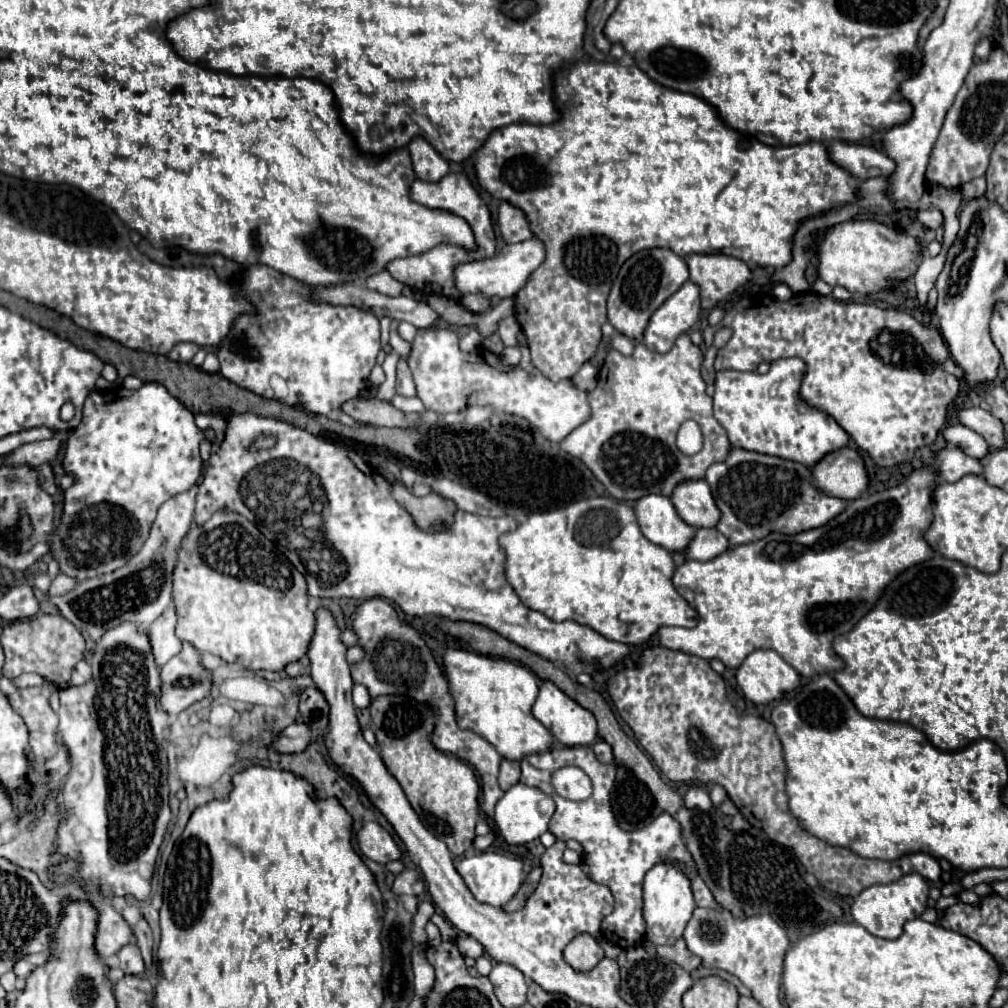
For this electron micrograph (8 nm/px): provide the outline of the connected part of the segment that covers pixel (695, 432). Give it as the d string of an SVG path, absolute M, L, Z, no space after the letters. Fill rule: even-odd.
M694 421L682 423L678 437L676 437L676 445L682 453L696 455L702 449L702 433L700 433L698 423L694 423Z

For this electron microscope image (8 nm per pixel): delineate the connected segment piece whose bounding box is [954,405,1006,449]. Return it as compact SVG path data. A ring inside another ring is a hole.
M962 405L962 407L954 407L954 413L956 413L956 417L962 425L966 425L968 429L980 433L990 447L1002 449L1006 445L1002 421L992 417L988 411L980 409L980 407Z

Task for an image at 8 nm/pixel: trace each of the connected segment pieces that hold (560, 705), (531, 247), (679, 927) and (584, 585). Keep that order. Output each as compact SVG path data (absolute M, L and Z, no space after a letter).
M544 681L540 687L532 715L554 735L560 745L592 745L596 739L594 715L550 681Z
M532 237L522 243L504 245L494 257L490 259L478 259L470 263L458 263L454 267L454 287L460 291L460 295L482 295L486 299L506 299L514 297L520 287L524 287L530 273L544 261L544 245L540 239Z
M656 863L644 877L644 921L646 921L646 941L650 945L646 947L654 947L654 945L668 945L668 943L674 943L678 937L682 937L684 933L684 927L688 923L688 919L692 917L692 911L694 911L696 903L694 903L694 895L692 895L692 883L690 883L690 877L678 867L678 865L672 865L672 863Z
M596 496L572 501L566 507L546 513L535 511L520 521L514 531L500 537L500 547L506 553L506 579L520 601L528 609L540 611L552 621L576 621L580 625L588 625L610 641L626 645L648 641L658 627L664 625L694 627L698 623L696 611L692 611L692 607L676 593L670 581L676 569L670 553L642 535L630 503L622 503L609 496Z

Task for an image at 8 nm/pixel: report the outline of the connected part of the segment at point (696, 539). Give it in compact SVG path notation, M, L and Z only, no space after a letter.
M696 529L692 541L684 549L686 559L696 559L696 561L710 561L722 551L728 549L728 539L718 531L718 529Z

